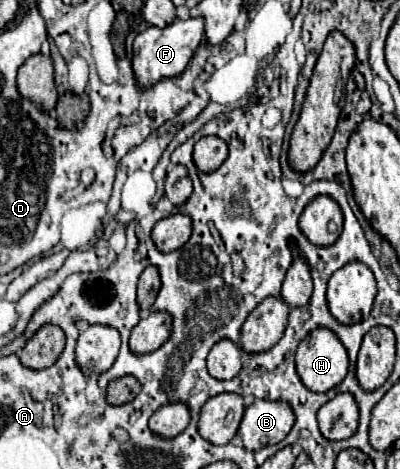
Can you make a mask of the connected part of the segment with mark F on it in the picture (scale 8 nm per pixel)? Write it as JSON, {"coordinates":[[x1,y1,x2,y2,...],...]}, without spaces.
{"coordinates":[[176,18,166,28,150,26,144,32,140,32,134,40,134,60,132,60,132,68,138,82,142,86,152,86,160,78,182,74,188,60,194,56,202,36,204,36,204,18,188,18,188,20]]}

